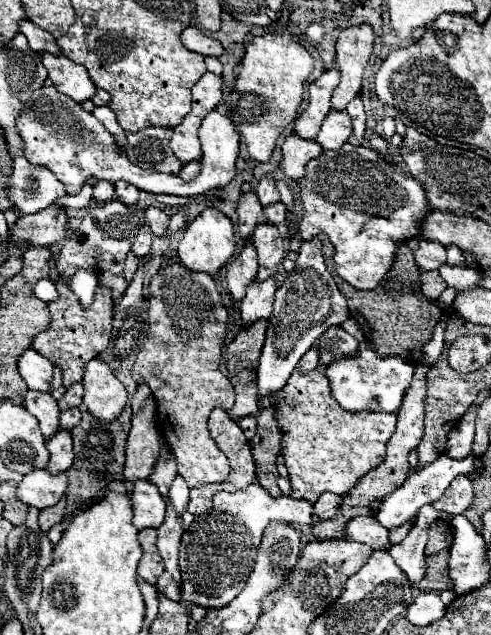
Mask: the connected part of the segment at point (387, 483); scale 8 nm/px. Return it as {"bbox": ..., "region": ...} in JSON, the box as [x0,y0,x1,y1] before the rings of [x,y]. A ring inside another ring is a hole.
{"bbox":[312,364,428,538],"region":[[[418,364],[412,384],[404,396],[402,402],[402,412],[398,412],[398,428],[392,434],[392,440],[388,442],[388,454],[386,460],[378,466],[378,470],[370,472],[370,476],[364,476],[346,496],[342,502],[342,508],[338,508],[336,516],[330,520],[320,520],[312,526],[312,536],[314,538],[342,538],[346,534],[346,524],[348,520],[356,518],[356,516],[370,516],[372,512],[372,504],[376,500],[386,498],[388,494],[392,494],[396,488],[399,488],[404,480],[408,478],[410,472],[410,464],[408,464],[408,452],[418,448],[420,440],[422,440],[422,432],[424,432],[424,402],[426,402],[426,372],[428,368]]]}

